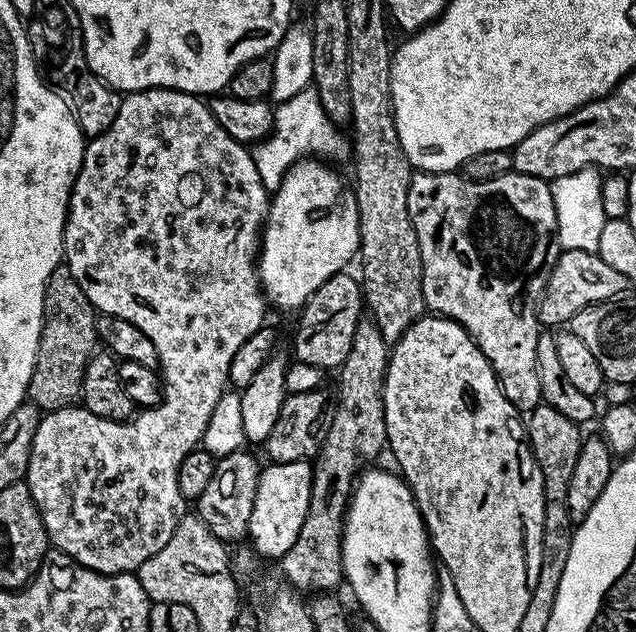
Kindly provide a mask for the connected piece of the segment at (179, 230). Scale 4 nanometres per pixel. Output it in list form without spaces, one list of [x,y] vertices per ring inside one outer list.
[[[141,89],[137,93],[124,94],[115,123],[111,123],[103,135],[92,138],[86,144],[81,169],[73,183],[73,192],[69,195],[63,261],[68,265],[71,275],[75,275],[79,287],[83,287],[83,295],[87,295],[98,314],[135,323],[135,327],[139,327],[139,331],[143,331],[151,343],[155,343],[159,373],[163,378],[163,396],[156,405],[134,412],[127,421],[103,419],[99,415],[91,415],[84,407],[55,409],[42,416],[39,431],[35,431],[35,439],[31,443],[31,455],[23,480],[29,486],[31,499],[43,519],[49,544],[56,552],[65,553],[96,573],[133,573],[143,562],[151,559],[151,555],[155,555],[155,551],[159,551],[167,539],[171,539],[171,531],[175,531],[179,519],[185,516],[187,502],[179,487],[183,459],[187,459],[189,452],[202,444],[207,423],[221,404],[221,397],[230,384],[229,368],[235,353],[266,324],[267,302],[261,292],[259,250],[261,230],[269,213],[270,200],[270,190],[263,187],[259,171],[255,171],[252,152],[231,139],[231,135],[227,135],[227,131],[223,131],[215,119],[208,104],[192,93],[180,93],[177,89]]]

